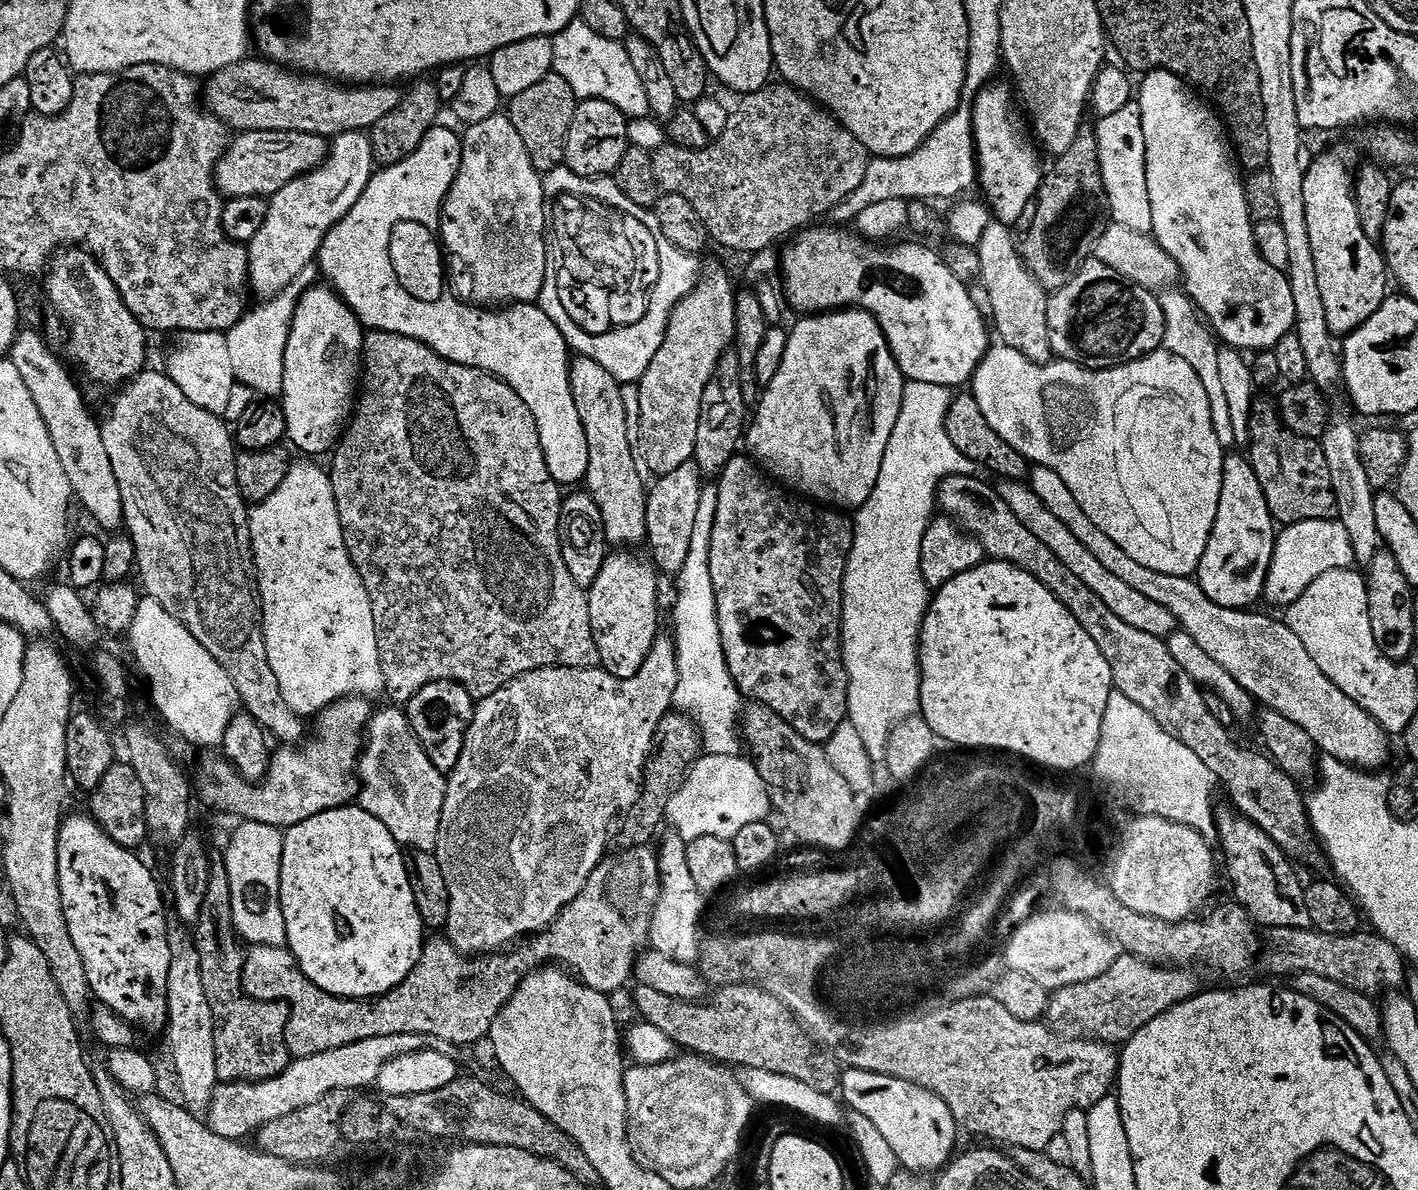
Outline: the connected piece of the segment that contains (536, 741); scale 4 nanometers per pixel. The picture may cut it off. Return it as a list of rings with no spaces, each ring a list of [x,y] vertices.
[[[661,634],[656,637],[650,654],[646,654],[646,662],[642,662],[642,670],[638,670],[634,678],[619,680],[609,676],[601,667],[539,668],[525,676],[519,676],[517,680],[511,680],[502,690],[490,694],[476,704],[476,713],[473,714],[468,727],[458,766],[447,777],[446,802],[442,806],[442,822],[435,850],[438,866],[442,866],[442,878],[446,878],[446,890],[450,898],[446,938],[460,953],[473,957],[507,949],[513,942],[550,927],[560,917],[561,910],[574,902],[574,898],[578,898],[582,886],[586,886],[590,874],[609,851],[608,831],[611,830],[612,823],[614,828],[618,817],[633,808],[640,796],[644,767],[652,754],[656,731],[662,718],[667,716],[673,707],[672,699],[677,686],[676,642],[671,635]]]

